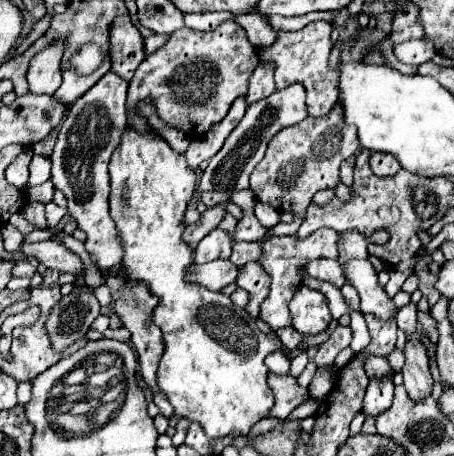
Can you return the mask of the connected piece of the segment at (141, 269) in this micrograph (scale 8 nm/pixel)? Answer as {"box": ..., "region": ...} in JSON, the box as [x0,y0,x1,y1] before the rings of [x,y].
{"box":[109,126,283,438],"region":[[[129,126],[121,136],[119,148],[111,156],[109,176],[111,218],[117,224],[119,242],[123,244],[121,276],[129,284],[147,284],[149,292],[159,298],[159,304],[151,314],[151,322],[161,328],[165,342],[165,352],[157,370],[157,384],[161,392],[171,402],[177,416],[199,422],[209,438],[221,438],[231,432],[241,436],[247,434],[249,428],[259,422],[273,404],[271,388],[267,386],[269,370],[263,364],[263,358],[267,352],[283,348],[283,344],[267,338],[259,328],[253,328],[247,310],[239,308],[237,312],[235,304],[225,294],[211,292],[201,284],[187,280],[187,272],[193,266],[193,250],[183,240],[183,232],[187,228],[187,204],[195,194],[195,172],[187,168],[185,156],[177,154],[165,140],[153,132],[139,134]]]}

